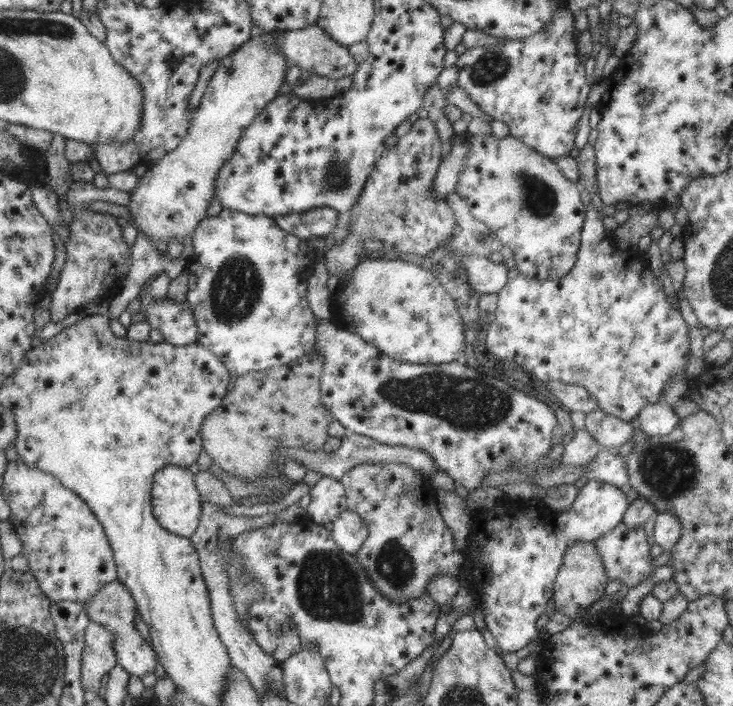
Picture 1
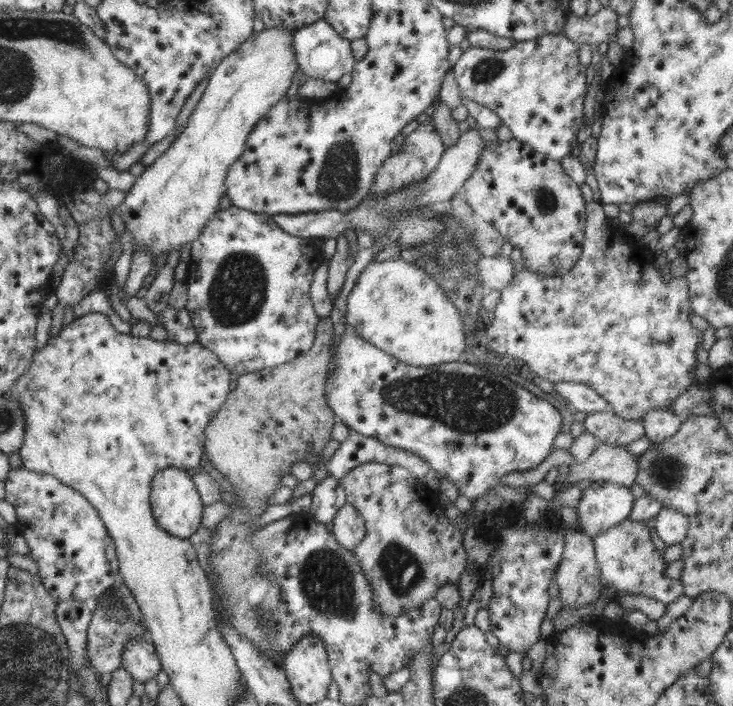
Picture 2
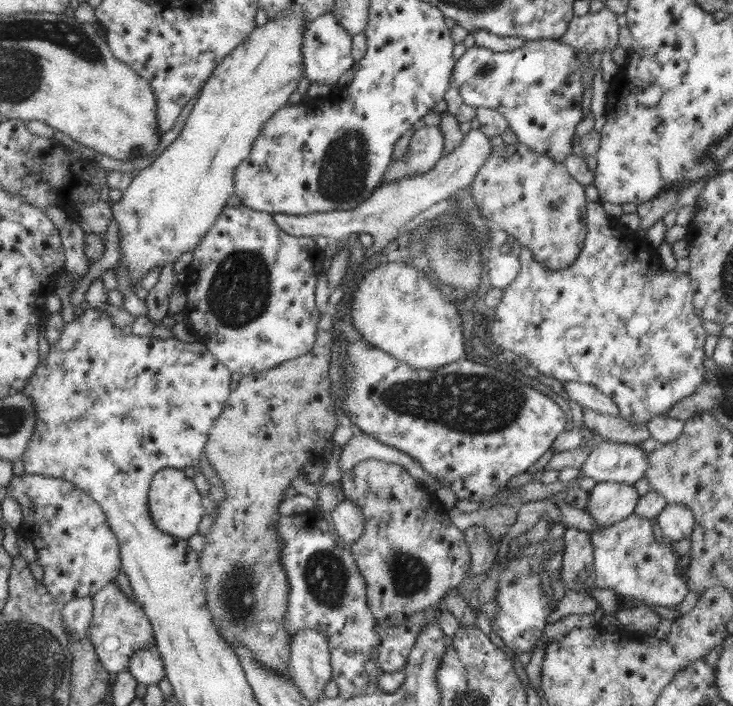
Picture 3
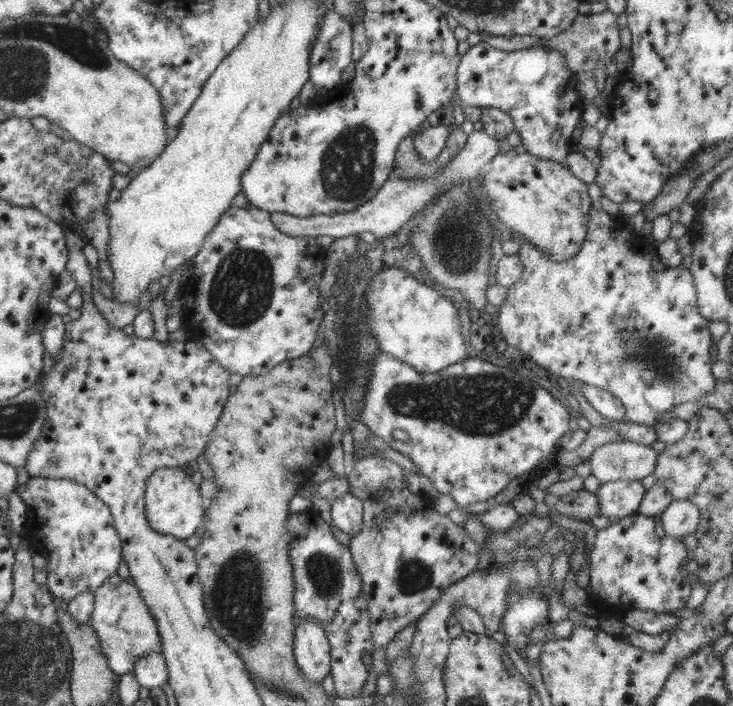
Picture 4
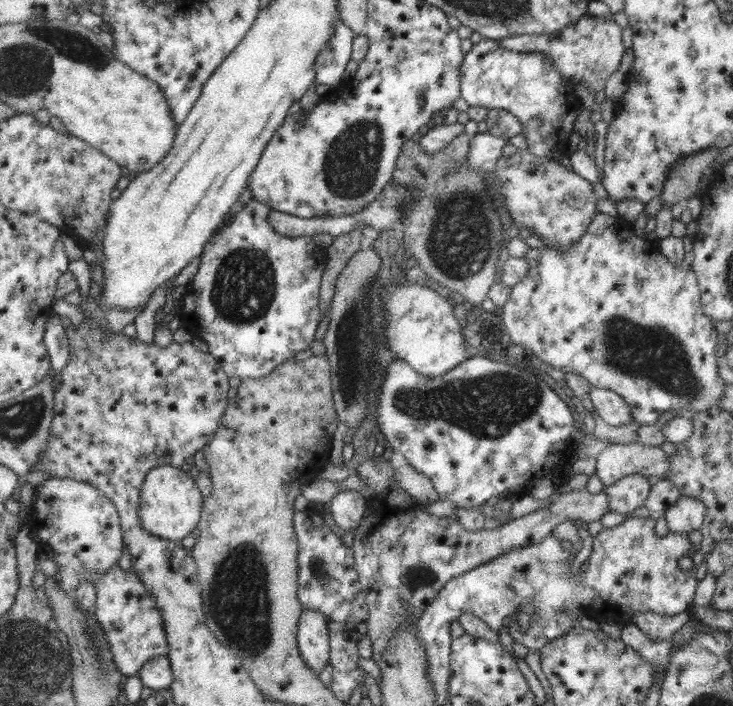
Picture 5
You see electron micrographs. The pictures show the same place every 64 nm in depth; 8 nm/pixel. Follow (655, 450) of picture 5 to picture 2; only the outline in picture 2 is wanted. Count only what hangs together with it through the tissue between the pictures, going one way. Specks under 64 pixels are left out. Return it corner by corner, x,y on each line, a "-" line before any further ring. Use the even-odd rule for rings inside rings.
600,443
585,462
569,467
569,476
564,481
575,484
580,480
604,481
631,487
636,480
638,462
638,454
625,446

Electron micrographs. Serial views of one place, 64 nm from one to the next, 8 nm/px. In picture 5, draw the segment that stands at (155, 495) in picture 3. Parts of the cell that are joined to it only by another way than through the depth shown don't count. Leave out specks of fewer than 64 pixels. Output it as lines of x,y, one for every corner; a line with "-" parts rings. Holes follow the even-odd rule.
162,465
146,473
140,489
140,506
137,508
139,522
146,532
166,540
182,540
198,527
204,497
196,481
178,466

